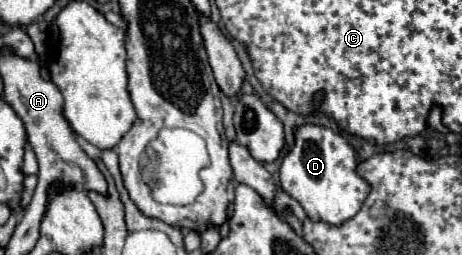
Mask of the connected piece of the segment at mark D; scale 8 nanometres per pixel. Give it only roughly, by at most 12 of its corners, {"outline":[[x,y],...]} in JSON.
{"outline":[[293,129],[281,187],[313,221],[341,225],[371,187],[337,131]]}

